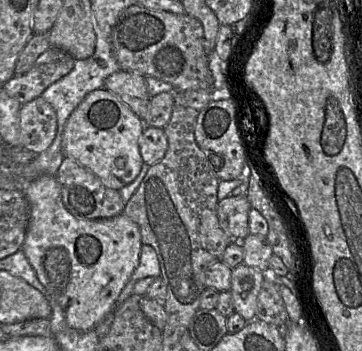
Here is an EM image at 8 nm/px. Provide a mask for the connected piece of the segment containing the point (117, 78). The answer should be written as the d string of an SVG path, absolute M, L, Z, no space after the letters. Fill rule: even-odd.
M120 70L106 78L104 88L117 96L143 121L151 98L147 91L145 76Z

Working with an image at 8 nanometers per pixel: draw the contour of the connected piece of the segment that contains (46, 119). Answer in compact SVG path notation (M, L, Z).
M41 96L21 106L19 111L21 148L41 154L50 147L56 132L56 112Z

